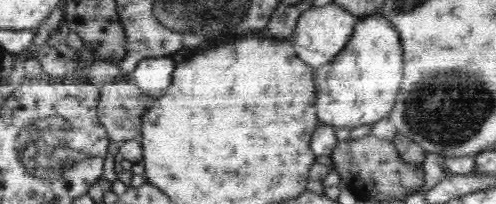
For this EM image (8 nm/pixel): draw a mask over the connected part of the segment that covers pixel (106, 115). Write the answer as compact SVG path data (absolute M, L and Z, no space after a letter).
M129 77L102 85L98 118L111 143L118 145L139 139L143 117L154 101L154 97L143 94Z

